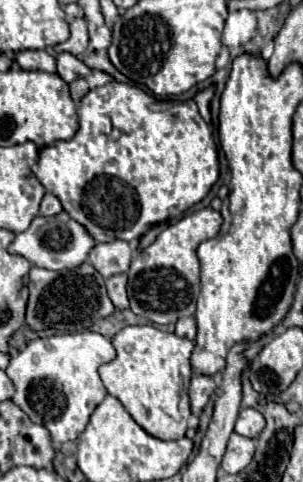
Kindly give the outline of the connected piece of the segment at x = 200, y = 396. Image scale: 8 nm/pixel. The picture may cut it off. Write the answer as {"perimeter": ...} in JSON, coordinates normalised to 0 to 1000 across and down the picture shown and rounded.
{"perimeter":[[[640,776],[634,780],[634,797],[627,797],[627,838],[634,838],[634,863],[660,863],[673,842],[686,838],[700,813],[713,809],[713,797],[706,797],[706,784],[693,780],[660,780],[660,776]]]}

